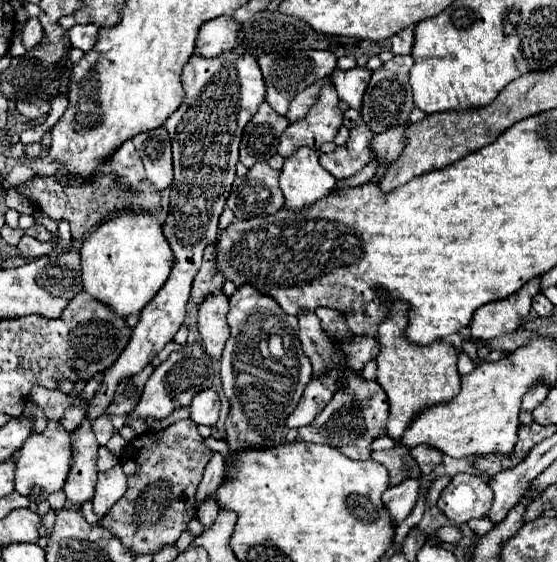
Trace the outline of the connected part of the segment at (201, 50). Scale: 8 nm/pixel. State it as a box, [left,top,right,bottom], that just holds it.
[194,17,240,57]

